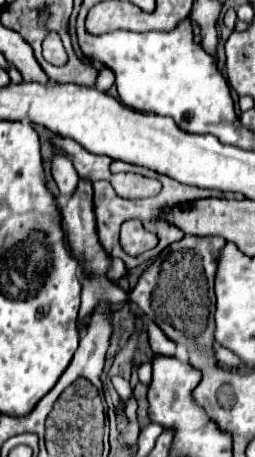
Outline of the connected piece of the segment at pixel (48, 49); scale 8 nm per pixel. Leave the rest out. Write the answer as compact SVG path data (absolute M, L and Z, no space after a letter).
M49 32L45 42L43 42L43 58L47 62L51 62L51 64L57 64L57 66L65 64L67 54L65 54L65 50L61 46L61 38L57 38L57 34L53 34L53 32Z

